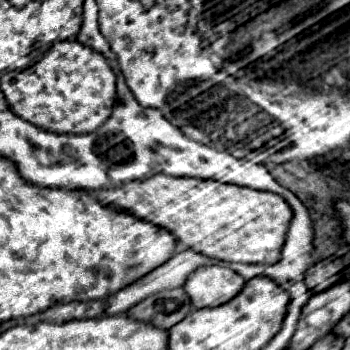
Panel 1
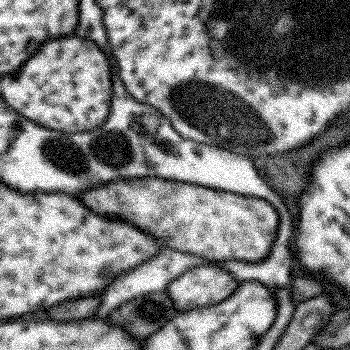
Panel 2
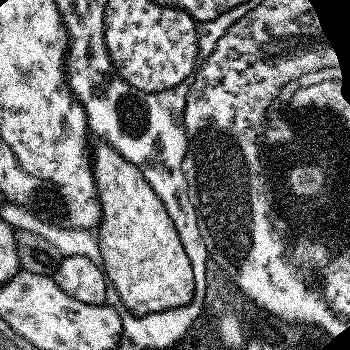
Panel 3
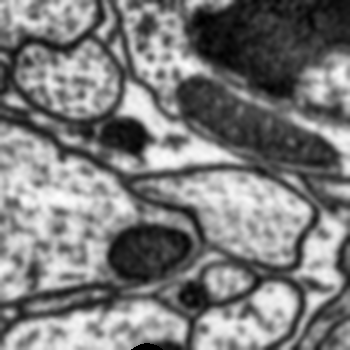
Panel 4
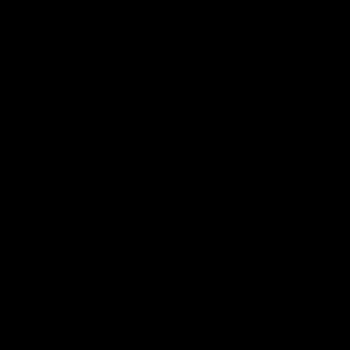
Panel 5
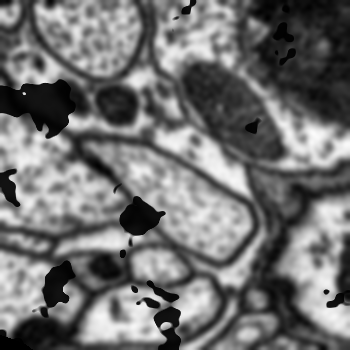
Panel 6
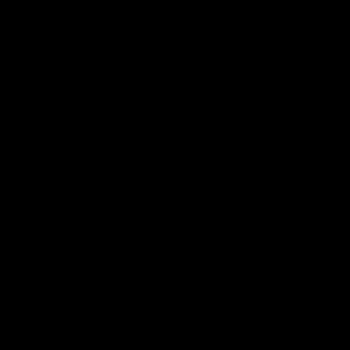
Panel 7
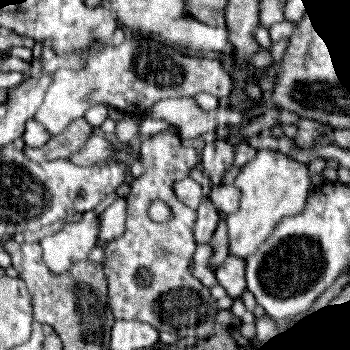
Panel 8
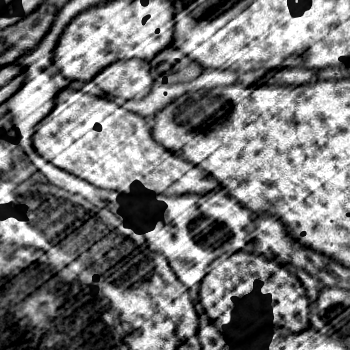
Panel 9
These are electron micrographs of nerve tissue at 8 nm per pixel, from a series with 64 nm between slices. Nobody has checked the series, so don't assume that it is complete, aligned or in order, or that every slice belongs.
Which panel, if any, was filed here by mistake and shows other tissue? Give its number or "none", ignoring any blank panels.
8

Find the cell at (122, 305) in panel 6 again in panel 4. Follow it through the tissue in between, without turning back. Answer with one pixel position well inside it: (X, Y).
(228, 333)

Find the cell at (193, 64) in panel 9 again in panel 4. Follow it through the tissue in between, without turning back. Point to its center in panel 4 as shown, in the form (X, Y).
(189, 299)

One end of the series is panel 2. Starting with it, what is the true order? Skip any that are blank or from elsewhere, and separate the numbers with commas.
2, 6, 1, 3, 9, 4

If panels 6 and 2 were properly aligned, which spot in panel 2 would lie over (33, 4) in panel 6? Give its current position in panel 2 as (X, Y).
(0, 84)

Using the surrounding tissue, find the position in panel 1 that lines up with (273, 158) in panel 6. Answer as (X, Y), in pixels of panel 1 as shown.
(278, 145)

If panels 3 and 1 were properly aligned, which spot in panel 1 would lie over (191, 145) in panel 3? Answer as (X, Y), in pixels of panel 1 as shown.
(173, 118)

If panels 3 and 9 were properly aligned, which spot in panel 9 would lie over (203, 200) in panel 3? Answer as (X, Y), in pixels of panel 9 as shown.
(101, 222)

